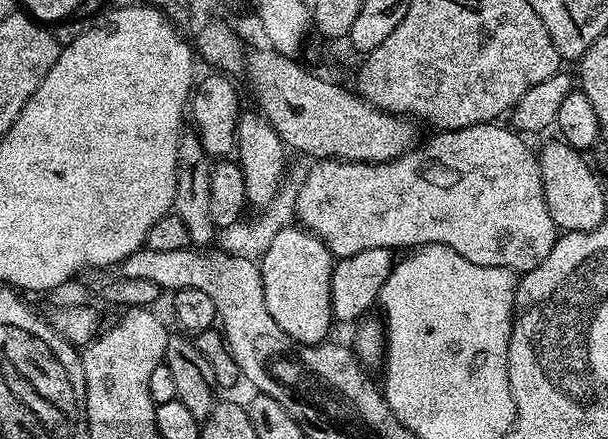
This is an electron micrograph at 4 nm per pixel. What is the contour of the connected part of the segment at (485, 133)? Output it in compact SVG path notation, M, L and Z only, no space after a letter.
M491 122L468 126L467 128L439 131L427 144L419 143L410 151L404 153L403 156L389 160L386 164L361 164L351 160L317 161L313 165L315 168L306 177L301 177L300 180L297 223L307 232L322 240L331 256L335 258L360 254L360 250L372 250L373 248L391 250L406 248L402 250L410 250L415 246L443 244L446 248L456 250L456 254L460 254L460 258L464 258L468 262L476 262L476 266L506 268L515 274L531 272L536 266L540 266L540 262L544 262L544 258L548 258L548 254L552 254L552 246L559 238L560 229L552 222L552 214L548 214L548 202L544 198L544 186L540 178L537 155L533 151L530 153L529 146L522 141L525 139L513 127L505 126L506 128L501 128L500 125L501 123Z

